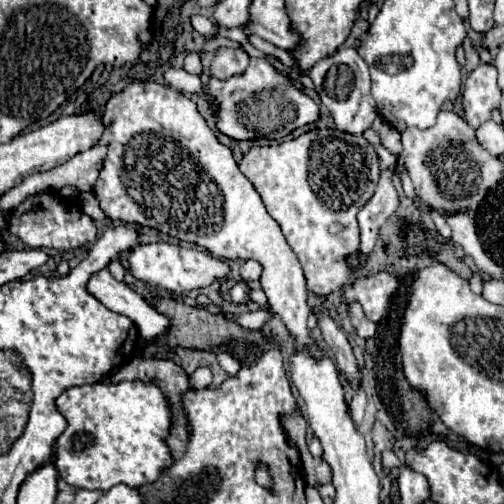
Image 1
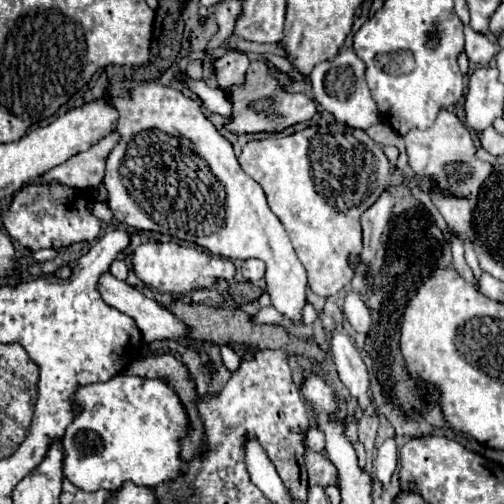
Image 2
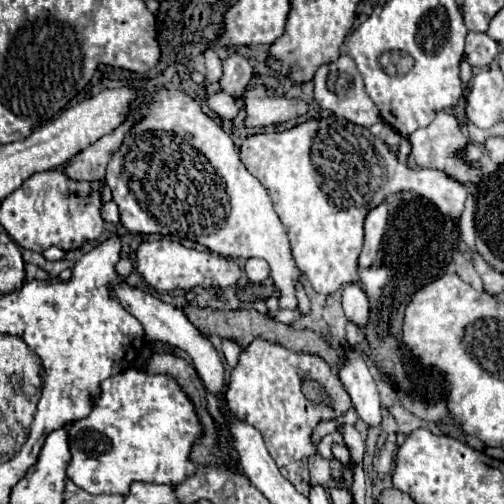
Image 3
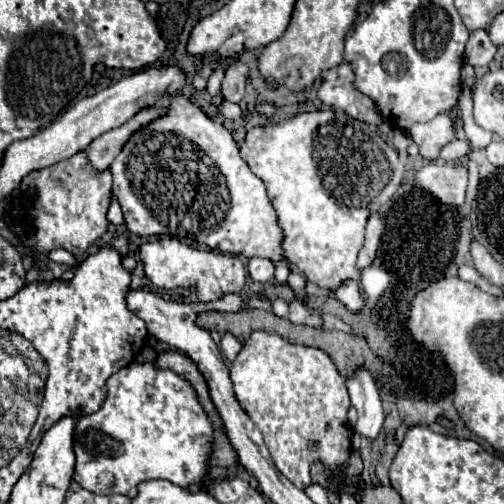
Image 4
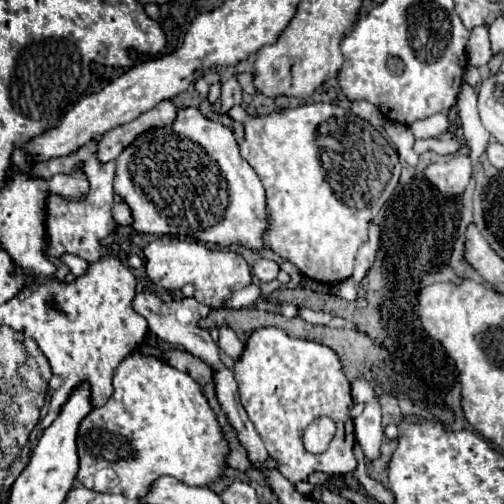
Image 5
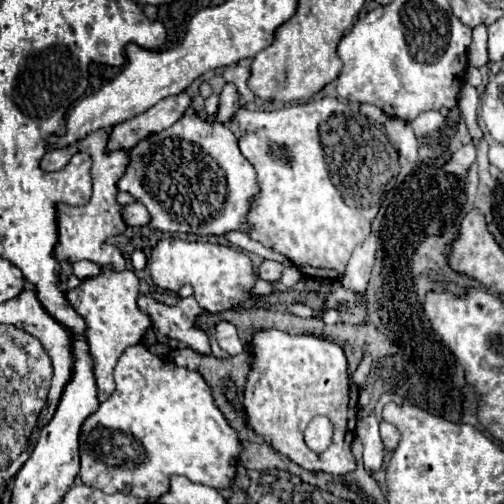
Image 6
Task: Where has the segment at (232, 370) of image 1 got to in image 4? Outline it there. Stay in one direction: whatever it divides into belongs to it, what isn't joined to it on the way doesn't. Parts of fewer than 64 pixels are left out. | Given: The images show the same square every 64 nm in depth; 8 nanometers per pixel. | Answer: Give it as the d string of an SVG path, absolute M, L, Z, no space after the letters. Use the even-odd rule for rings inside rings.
M224 334L224 336L222 336L222 342L220 342L220 350L222 350L222 354L232 362L232 360L238 356L238 352L242 350L242 344L240 344L232 334Z

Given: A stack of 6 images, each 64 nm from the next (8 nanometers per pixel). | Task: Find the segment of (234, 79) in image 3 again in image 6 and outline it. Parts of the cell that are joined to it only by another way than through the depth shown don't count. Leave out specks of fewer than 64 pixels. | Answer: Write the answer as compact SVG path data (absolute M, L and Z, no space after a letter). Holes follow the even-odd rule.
M226 84L224 90L220 92L220 106L218 106L218 122L228 122L232 120L234 112L240 108L240 94L234 84Z

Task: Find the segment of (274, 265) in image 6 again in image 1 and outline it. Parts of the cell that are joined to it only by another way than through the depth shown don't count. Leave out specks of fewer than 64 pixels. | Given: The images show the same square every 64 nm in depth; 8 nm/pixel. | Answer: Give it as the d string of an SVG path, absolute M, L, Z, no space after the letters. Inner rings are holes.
M246 260L242 266L240 266L240 276L244 282L254 282L260 278L260 272L262 272L262 266L256 262L256 260Z

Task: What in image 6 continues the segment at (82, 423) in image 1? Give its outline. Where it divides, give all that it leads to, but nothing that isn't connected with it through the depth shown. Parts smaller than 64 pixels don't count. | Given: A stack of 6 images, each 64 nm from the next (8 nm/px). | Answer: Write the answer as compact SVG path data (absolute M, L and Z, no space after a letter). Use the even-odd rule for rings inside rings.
M144 346L128 348L114 368L116 390L90 414L80 430L80 480L90 488L100 488L108 494L122 492L128 496L154 500L168 490L168 476L178 474L188 480L212 488L226 488L236 470L240 442L228 426L222 412L214 406L208 384L198 372L178 368Z

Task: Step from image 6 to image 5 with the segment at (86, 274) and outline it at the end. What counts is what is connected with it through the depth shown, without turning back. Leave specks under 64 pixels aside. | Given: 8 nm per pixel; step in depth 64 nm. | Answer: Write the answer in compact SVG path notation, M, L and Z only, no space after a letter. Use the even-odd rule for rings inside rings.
M62 254L60 260L62 260L70 270L72 270L74 276L84 274L86 268L88 268L88 262L86 262L86 260L82 260L82 258L78 258L78 256L72 256L72 254Z

